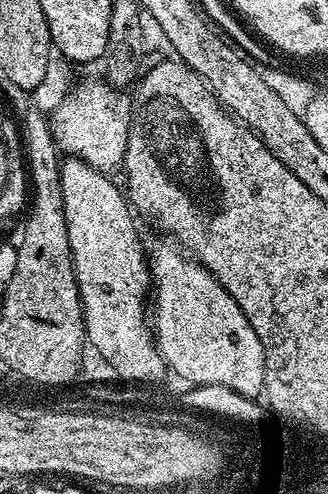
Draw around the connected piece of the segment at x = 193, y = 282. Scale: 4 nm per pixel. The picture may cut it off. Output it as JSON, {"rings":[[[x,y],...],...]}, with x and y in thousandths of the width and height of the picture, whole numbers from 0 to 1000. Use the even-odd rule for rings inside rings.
{"rings":[[[500,490],[473,494],[466,508],[460,500],[454,555],[460,662],[506,745],[567,767],[567,777],[689,781],[780,810],[808,789],[808,717],[765,650],[616,532],[567,520],[524,490]]]}

